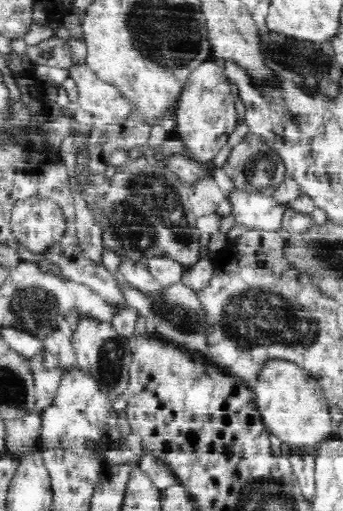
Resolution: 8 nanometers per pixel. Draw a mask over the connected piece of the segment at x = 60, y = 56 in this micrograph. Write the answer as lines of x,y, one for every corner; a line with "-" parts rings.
60,36
43,40
35,47
27,47
27,54
34,65
46,64
56,68
69,69
73,63
70,60
70,49
67,40

